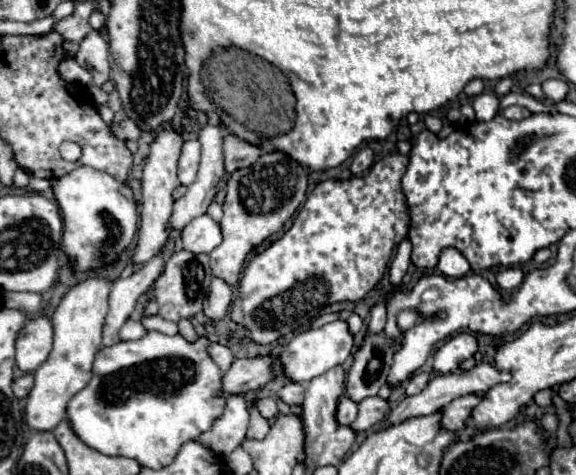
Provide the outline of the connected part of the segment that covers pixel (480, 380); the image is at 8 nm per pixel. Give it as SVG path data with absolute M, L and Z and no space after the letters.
M481 362L477 364L475 368L467 370L467 372L453 372L453 374L441 374L441 376L435 376L423 392L415 394L415 396L407 396L391 414L389 418L381 424L381 426L389 426L389 424L397 424L397 422L403 422L407 418L415 418L415 416L425 416L425 414L431 414L443 406L447 406L447 402L455 400L455 398L461 398L461 396L467 396L467 394L485 394L491 386L497 386L497 384L503 384L503 382L509 382L511 380L511 372L505 372L505 370L499 370L495 364L489 364L489 362Z

